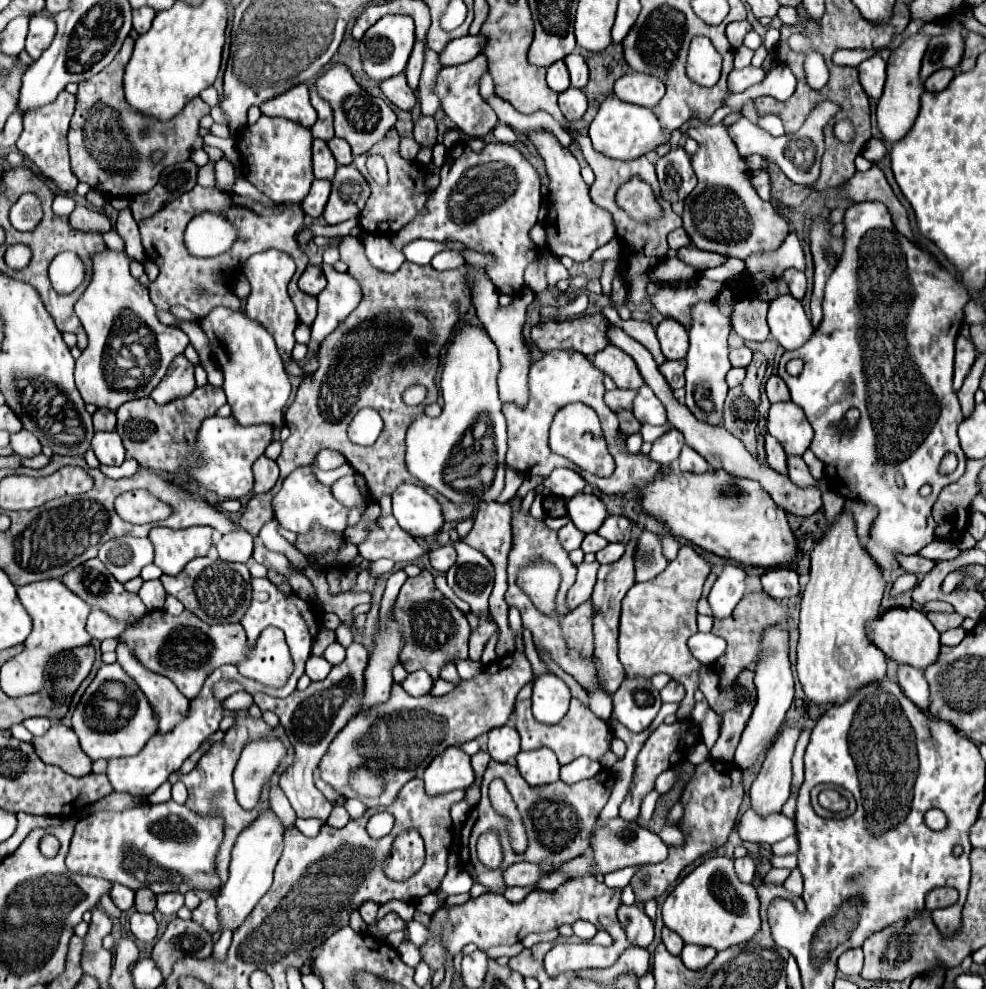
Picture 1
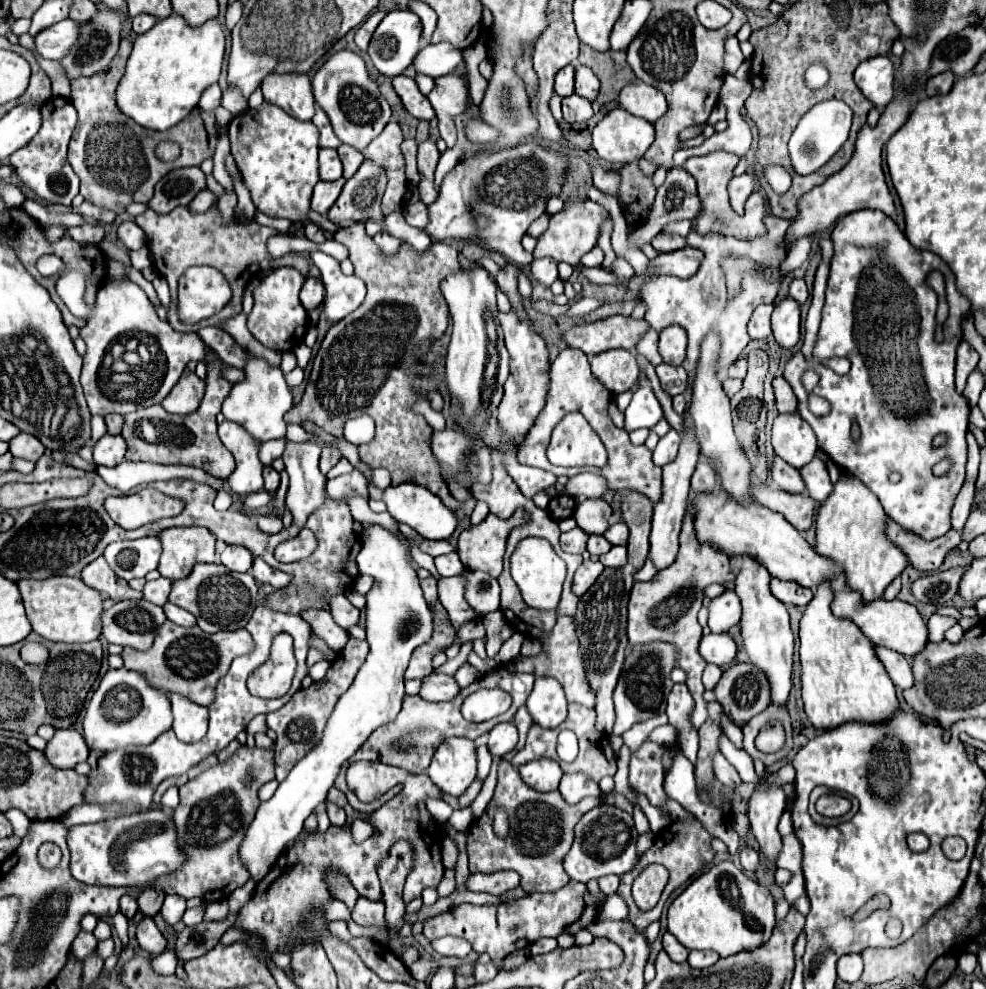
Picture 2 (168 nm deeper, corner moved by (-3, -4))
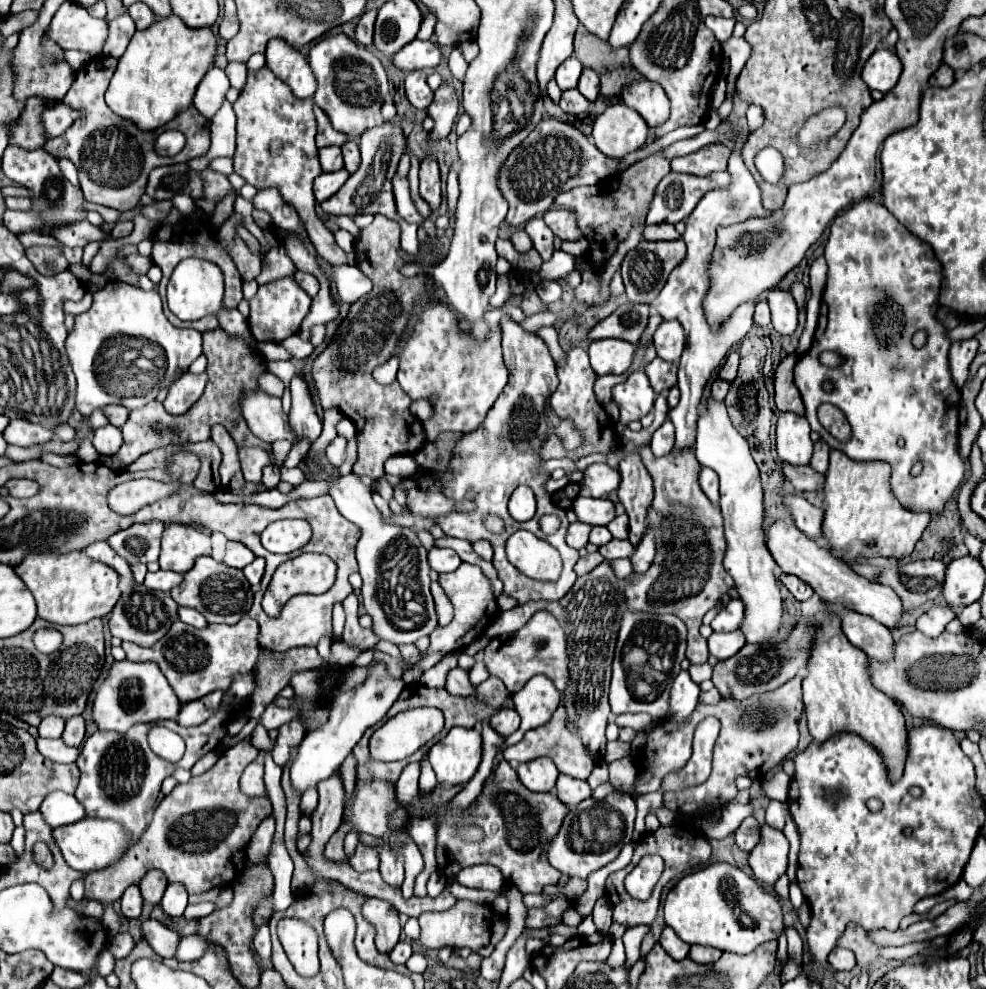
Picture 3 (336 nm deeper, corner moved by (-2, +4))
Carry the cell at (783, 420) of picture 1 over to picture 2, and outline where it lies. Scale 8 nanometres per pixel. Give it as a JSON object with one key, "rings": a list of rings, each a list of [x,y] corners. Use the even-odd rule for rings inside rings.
{"rings":[[[779,414],[773,422],[771,444],[777,456],[781,456],[787,464],[801,468],[809,464],[817,450],[817,438],[807,422],[793,414]]]}

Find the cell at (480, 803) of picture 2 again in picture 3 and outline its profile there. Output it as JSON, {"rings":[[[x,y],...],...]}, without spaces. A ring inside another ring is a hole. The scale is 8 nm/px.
{"rings":[[[534,676],[526,686],[512,694],[514,708],[522,718],[522,724],[514,736],[508,736],[505,741],[505,748],[508,744],[516,744],[524,732],[538,728],[550,720],[554,710],[560,704],[560,692],[554,688],[550,678],[546,676]]]}

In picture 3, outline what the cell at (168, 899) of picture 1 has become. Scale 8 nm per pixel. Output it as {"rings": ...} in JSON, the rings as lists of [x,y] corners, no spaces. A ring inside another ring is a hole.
{"rings":[[[168,884],[166,892],[162,896],[162,902],[160,902],[162,910],[168,916],[176,918],[176,916],[182,916],[186,904],[188,904],[188,892],[186,892],[186,888],[182,884]]]}

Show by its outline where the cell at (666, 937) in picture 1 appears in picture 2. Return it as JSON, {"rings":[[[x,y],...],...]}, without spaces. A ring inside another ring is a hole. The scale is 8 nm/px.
{"rings":[[[669,932],[663,934],[663,950],[671,956],[673,962],[685,962],[687,954],[689,954],[689,950],[673,934],[669,934]]]}

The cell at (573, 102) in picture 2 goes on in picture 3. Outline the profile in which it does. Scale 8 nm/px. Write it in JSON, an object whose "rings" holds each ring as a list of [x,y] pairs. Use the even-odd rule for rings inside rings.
{"rings":[[[566,90],[566,92],[562,92],[562,98],[560,98],[558,106],[560,106],[566,114],[578,116],[578,114],[584,114],[584,112],[588,110],[590,102],[588,102],[578,90]]]}

